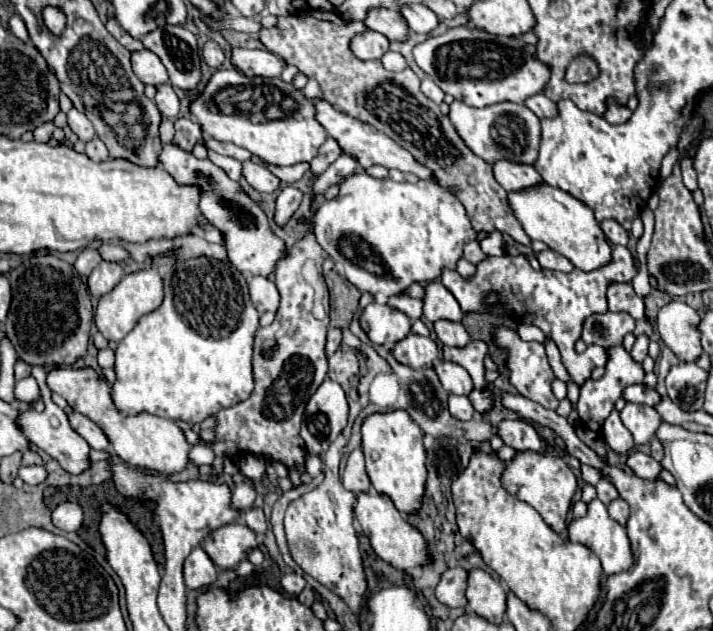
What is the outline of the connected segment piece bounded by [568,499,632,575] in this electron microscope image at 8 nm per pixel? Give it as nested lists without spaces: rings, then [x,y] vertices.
[[[598,499],[590,501],[588,503],[588,513],[580,519],[574,519],[568,525],[568,533],[570,533],[572,543],[580,543],[580,545],[588,547],[592,553],[598,555],[604,575],[616,575],[616,573],[622,573],[622,571],[630,569],[632,551],[630,551],[630,541],[626,537],[626,529],[620,523],[616,523],[614,519],[610,519],[610,515],[606,511],[606,505],[602,501],[598,501]]]

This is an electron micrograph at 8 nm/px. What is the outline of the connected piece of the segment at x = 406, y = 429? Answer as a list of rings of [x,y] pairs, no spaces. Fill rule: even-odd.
[[[396,409],[396,411],[388,411],[388,413],[372,413],[364,419],[362,423],[362,451],[366,455],[366,471],[368,477],[374,485],[374,489],[382,495],[388,495],[392,499],[392,503],[404,511],[404,513],[412,513],[420,507],[422,495],[424,495],[424,483],[426,483],[426,451],[424,451],[424,443],[422,443],[422,431],[420,427],[412,421],[412,417],[408,415],[406,409]],[[372,453],[378,453],[378,459],[372,459]]]

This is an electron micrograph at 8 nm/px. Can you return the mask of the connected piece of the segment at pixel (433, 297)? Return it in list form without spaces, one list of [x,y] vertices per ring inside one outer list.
[[[440,281],[426,285],[426,297],[424,297],[424,319],[426,321],[436,323],[444,319],[444,321],[460,323],[462,317],[464,313],[460,305],[456,303],[454,295]]]

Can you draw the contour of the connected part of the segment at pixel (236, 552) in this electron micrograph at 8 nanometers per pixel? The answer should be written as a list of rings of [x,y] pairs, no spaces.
[[[228,523],[212,531],[204,541],[204,551],[222,569],[234,569],[256,547],[256,533],[242,523]]]

